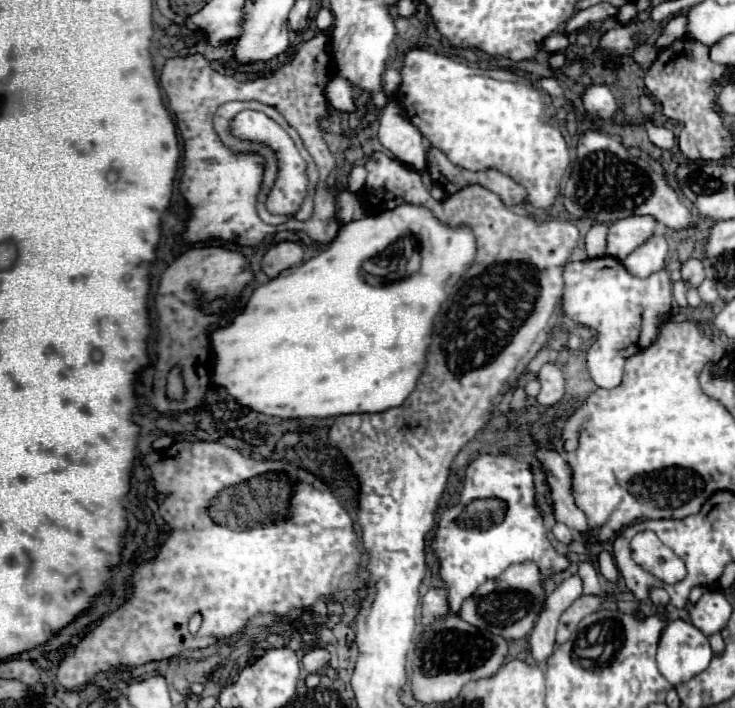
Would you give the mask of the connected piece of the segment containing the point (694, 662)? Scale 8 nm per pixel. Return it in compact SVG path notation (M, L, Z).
M684 620L668 622L668 626L664 628L664 634L660 638L656 660L658 660L660 672L664 674L664 678L672 686L676 686L680 682L686 682L688 678L706 670L710 658L712 658L712 652L708 650L708 638L700 630L696 630L696 626L692 626L690 622L684 622Z

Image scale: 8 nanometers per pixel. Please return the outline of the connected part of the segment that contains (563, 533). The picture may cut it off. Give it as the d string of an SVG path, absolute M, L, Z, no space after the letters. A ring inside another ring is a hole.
M554 524L554 528L552 528L552 534L560 540L560 542L564 542L564 544L568 544L572 538L574 538L574 532L566 526L566 524Z

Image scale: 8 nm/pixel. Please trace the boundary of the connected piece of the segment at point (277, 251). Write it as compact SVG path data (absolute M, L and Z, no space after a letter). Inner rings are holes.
M280 242L264 254L260 266L268 278L276 278L282 270L298 266L300 262L302 262L302 248L296 242Z

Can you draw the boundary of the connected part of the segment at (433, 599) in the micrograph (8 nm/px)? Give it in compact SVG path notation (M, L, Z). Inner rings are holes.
M430 588L424 596L424 606L422 606L422 624L430 624L434 616L444 614L448 608L446 602L446 590L444 588Z

